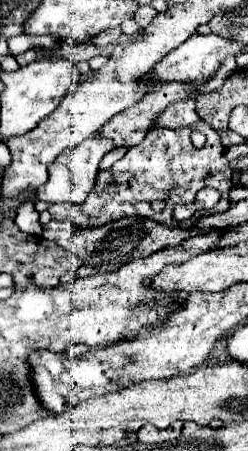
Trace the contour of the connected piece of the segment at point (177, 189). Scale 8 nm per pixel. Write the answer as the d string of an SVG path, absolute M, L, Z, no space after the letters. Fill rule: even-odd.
M198 121L188 127L178 127L178 129L158 129L154 127L148 131L144 141L136 147L130 147L126 155L116 161L110 169L100 171L96 178L94 188L81 204L55 203L48 207L52 219L58 221L70 221L78 227L98 227L128 217L128 215L142 215L142 217L152 217L158 223L172 225L172 209L174 205L166 205L162 213L154 213L150 207L153 199L169 199L169 204L179 199L179 204L186 203L190 197L190 203L194 203L196 193L202 187L214 187L220 191L220 201L212 209L212 213L226 211L230 207L228 203L228 191L232 187L230 181L232 169L228 159L224 157L224 147L220 143L220 135L204 121ZM192 131L202 131L206 133L208 141L202 149L196 149L190 141Z

